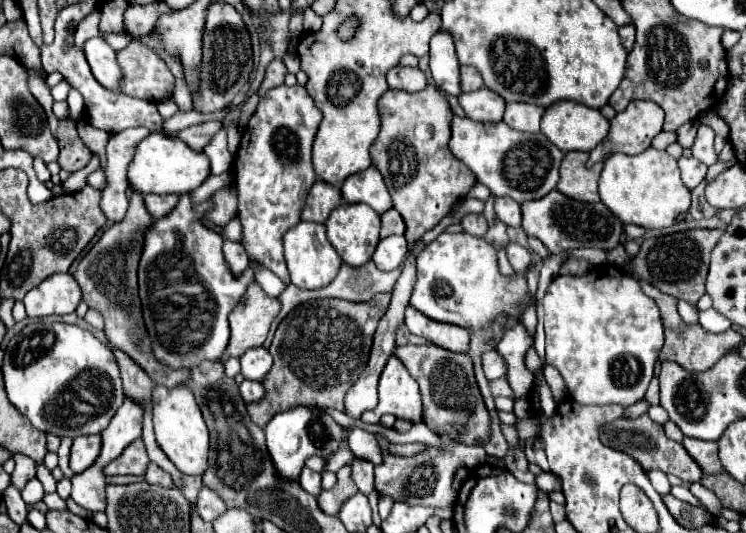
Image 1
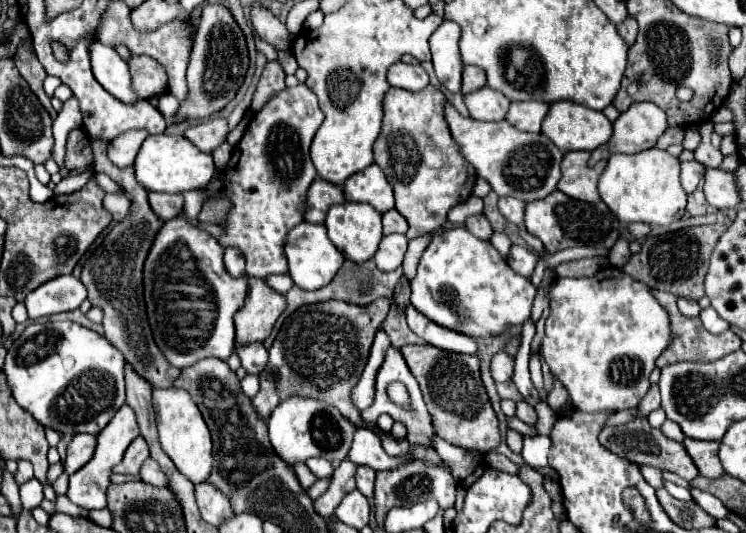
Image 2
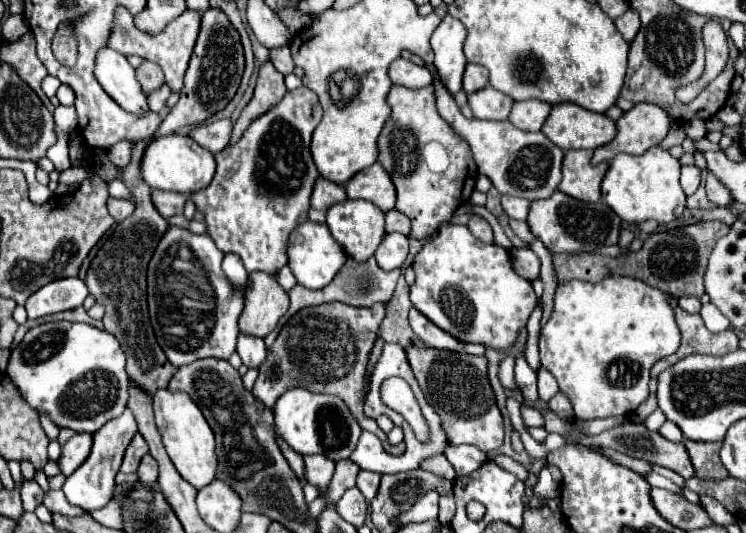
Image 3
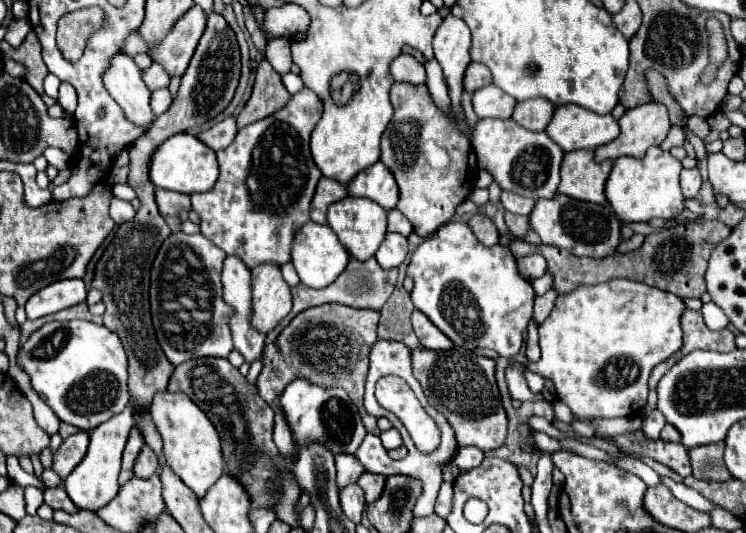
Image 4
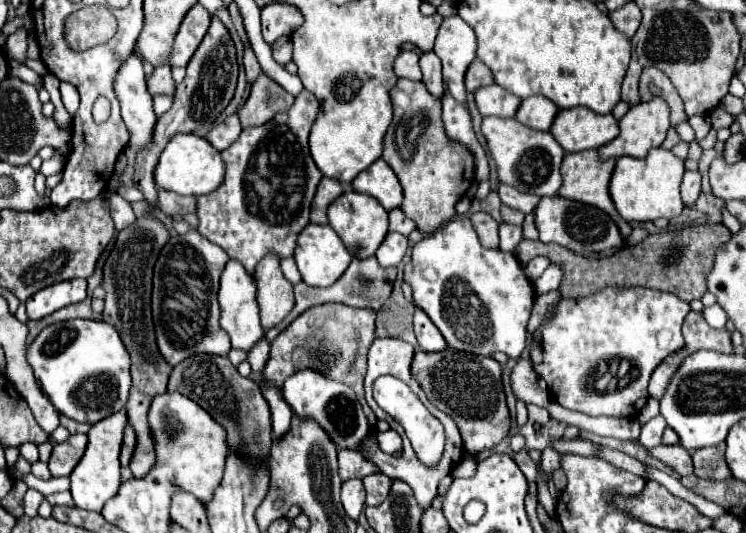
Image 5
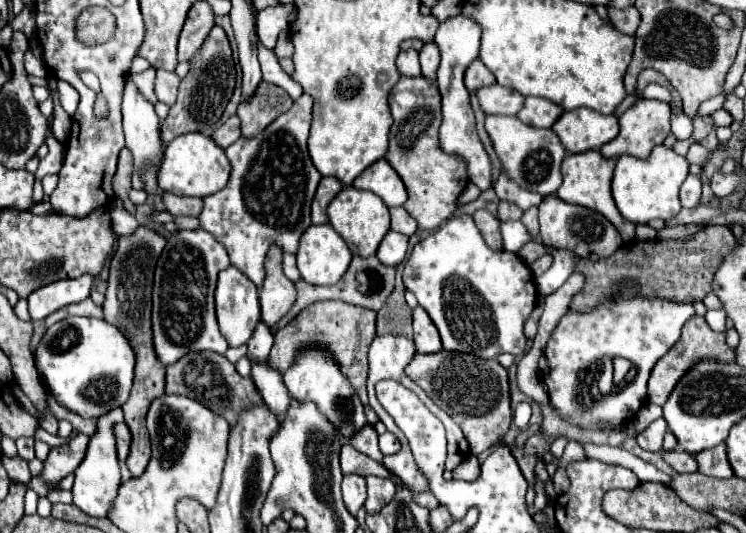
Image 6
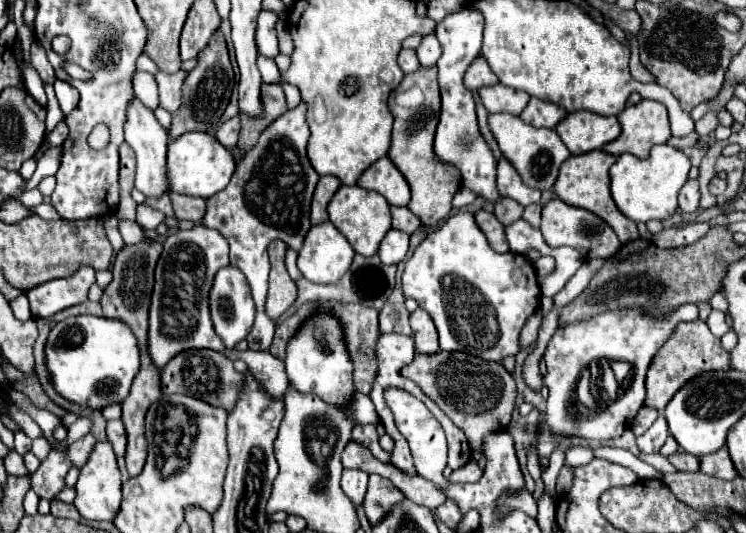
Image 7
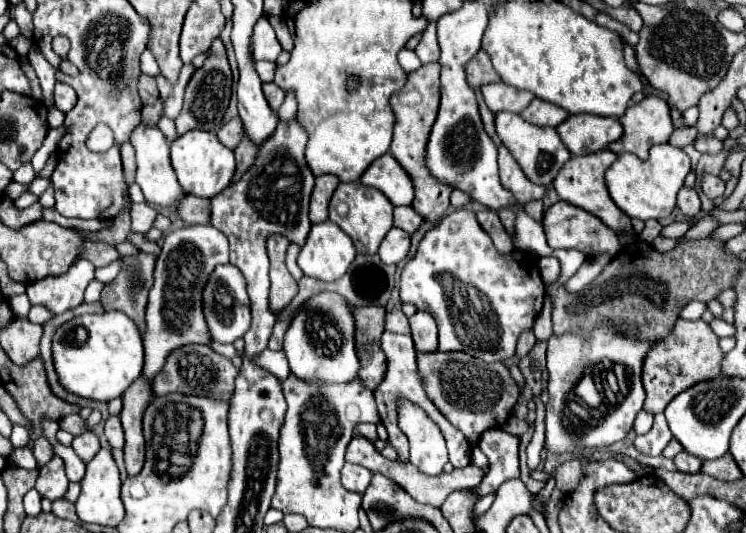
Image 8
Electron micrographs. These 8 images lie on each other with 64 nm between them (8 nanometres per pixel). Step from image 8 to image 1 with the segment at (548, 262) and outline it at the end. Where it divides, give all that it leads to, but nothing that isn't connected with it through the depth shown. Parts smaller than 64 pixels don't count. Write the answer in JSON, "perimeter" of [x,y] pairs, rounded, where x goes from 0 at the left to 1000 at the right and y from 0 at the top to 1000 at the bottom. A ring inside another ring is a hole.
{"perimeter":[[[686,454],[678,462],[678,480],[681,480],[686,503],[689,503],[692,510],[697,510],[697,514],[700,514],[700,510],[708,503],[708,495],[713,492],[710,473],[708,473],[705,465],[700,465],[697,458],[686,458]]]}

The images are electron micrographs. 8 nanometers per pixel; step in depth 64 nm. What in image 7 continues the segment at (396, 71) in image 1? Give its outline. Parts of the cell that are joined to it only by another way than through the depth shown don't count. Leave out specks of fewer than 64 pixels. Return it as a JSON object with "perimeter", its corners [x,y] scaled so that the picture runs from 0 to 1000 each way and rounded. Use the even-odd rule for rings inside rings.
{"perimeter":[[[536,94],[534,101],[534,124],[539,128],[542,139],[552,139],[563,128],[563,116],[558,109],[558,94]]]}

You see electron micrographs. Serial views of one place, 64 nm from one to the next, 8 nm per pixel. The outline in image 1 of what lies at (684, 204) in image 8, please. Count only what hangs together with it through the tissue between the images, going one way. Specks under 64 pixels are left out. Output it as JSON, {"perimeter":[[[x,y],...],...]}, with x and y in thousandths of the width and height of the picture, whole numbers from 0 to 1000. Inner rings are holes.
{"perimeter":[[[912,296],[909,300],[909,311],[914,319],[914,341],[928,356],[933,353],[944,334],[946,334],[946,323],[949,323],[949,311],[936,304],[933,296]]]}

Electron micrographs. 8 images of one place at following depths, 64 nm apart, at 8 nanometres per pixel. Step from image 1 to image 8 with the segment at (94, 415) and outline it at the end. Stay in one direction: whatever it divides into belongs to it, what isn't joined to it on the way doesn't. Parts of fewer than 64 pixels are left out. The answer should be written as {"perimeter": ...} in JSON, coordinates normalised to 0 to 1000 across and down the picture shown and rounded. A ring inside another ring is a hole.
{"perimeter":[[[113,589],[91,600],[70,630],[72,690],[80,720],[99,743],[147,754],[188,705],[193,687],[193,653],[185,615],[169,589]]]}

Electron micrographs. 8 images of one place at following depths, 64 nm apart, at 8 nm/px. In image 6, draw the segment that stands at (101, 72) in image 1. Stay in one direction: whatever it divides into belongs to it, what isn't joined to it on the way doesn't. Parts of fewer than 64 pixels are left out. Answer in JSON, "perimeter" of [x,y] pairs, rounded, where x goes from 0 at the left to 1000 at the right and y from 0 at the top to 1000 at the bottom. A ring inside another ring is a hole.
{"perimeter":[[[182,105],[177,113],[177,124],[172,131],[169,154],[166,154],[166,169],[164,169],[164,221],[166,221],[166,251],[169,251],[169,278],[177,285],[180,296],[180,323],[177,323],[177,353],[190,356],[190,338],[188,338],[188,323],[193,315],[193,308],[214,308],[217,300],[217,281],[214,281],[214,221],[206,210],[206,199],[190,180],[190,173],[182,165],[182,158],[177,154],[180,139],[193,135],[196,128],[201,128],[201,120],[190,109]]]}

